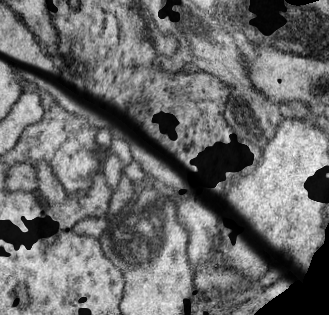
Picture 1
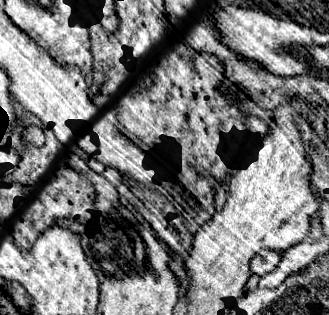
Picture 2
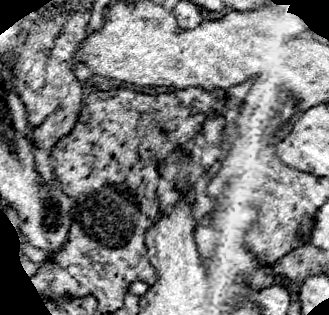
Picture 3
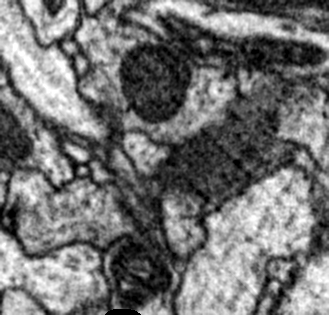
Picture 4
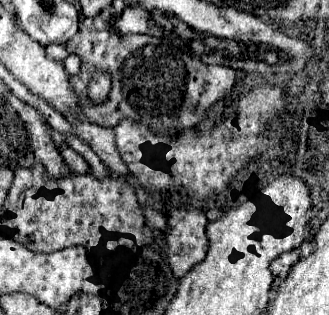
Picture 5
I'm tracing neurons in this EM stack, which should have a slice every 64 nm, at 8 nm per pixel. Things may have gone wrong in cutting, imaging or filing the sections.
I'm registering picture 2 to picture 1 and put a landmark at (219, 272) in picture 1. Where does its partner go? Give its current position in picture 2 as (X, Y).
(203, 283)

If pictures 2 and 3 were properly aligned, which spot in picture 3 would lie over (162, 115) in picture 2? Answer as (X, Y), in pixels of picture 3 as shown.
(129, 160)

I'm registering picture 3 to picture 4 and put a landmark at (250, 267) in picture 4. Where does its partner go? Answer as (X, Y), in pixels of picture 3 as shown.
(201, 37)

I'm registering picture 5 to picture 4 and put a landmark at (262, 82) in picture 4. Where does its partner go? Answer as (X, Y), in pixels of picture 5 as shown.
(257, 83)

